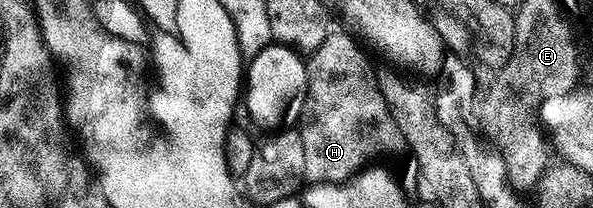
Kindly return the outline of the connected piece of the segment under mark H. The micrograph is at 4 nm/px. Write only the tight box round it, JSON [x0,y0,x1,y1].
[298,31,406,185]

